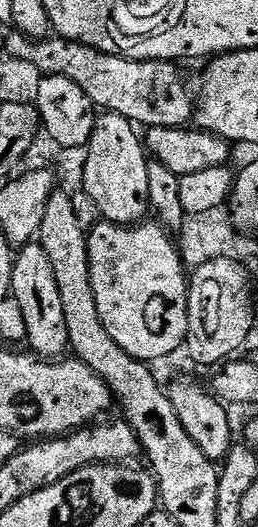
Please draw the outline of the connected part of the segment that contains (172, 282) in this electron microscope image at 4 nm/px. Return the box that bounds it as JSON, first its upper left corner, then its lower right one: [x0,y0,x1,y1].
[88,220,191,363]

